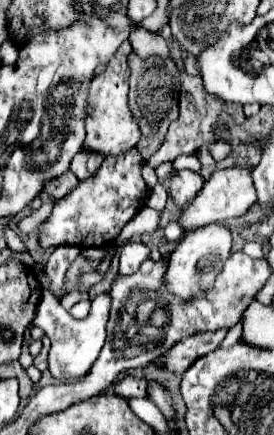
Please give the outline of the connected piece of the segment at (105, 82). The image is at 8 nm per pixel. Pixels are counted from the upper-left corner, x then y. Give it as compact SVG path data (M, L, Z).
M124 42L114 58L110 58L104 74L96 76L88 88L88 116L86 116L86 140L82 144L84 150L96 152L102 156L118 156L128 152L140 140L140 130L136 118L132 118L128 108L128 76L130 68L126 56L130 54L130 42Z

